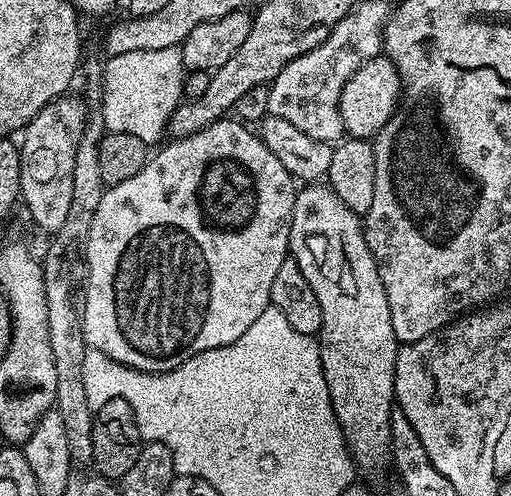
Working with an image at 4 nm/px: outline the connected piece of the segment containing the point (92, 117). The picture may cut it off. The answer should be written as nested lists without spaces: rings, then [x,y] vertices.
[[[91,59],[82,64],[82,74],[87,74],[85,96],[87,117],[83,121],[81,141],[77,141],[77,157],[73,157],[73,193],[69,213],[61,229],[50,236],[51,244],[41,255],[45,301],[49,309],[49,346],[53,349],[53,365],[57,369],[57,393],[53,410],[65,425],[65,438],[69,441],[69,453],[76,464],[91,463],[93,457],[93,408],[85,397],[85,383],[81,381],[81,365],[89,349],[83,336],[83,314],[87,296],[87,238],[93,225],[93,213],[101,205],[104,193],[101,181],[101,149],[99,142],[105,134],[103,125],[103,63]]]

